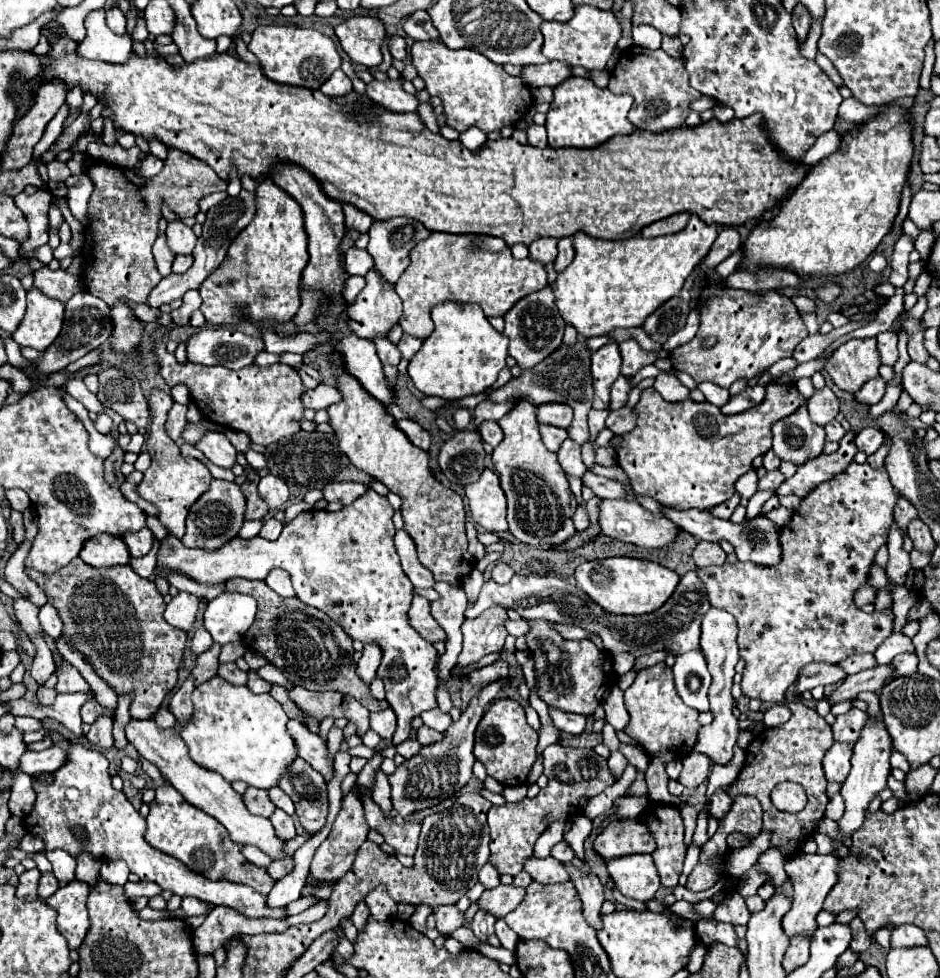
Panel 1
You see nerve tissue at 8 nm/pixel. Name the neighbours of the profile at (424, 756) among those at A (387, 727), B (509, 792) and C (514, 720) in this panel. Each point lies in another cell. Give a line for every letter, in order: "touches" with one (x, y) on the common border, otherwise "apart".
A: apart
B: apart
C: touches (477, 726)

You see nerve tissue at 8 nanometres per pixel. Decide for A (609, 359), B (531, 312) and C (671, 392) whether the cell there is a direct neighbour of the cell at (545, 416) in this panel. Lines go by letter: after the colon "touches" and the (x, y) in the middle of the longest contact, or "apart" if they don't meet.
A: apart
B: apart
C: apart

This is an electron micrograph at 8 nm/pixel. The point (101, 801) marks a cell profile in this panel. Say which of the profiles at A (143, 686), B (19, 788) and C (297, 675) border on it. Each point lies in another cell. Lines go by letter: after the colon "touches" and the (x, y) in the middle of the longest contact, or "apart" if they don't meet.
A: apart
B: touches (33, 800)
C: apart

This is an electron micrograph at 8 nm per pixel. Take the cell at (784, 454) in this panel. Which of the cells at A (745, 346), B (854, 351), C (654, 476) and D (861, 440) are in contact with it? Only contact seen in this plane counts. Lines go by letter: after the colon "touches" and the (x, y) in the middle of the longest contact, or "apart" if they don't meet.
A: apart
B: apart
C: touches (780, 420)
D: apart

